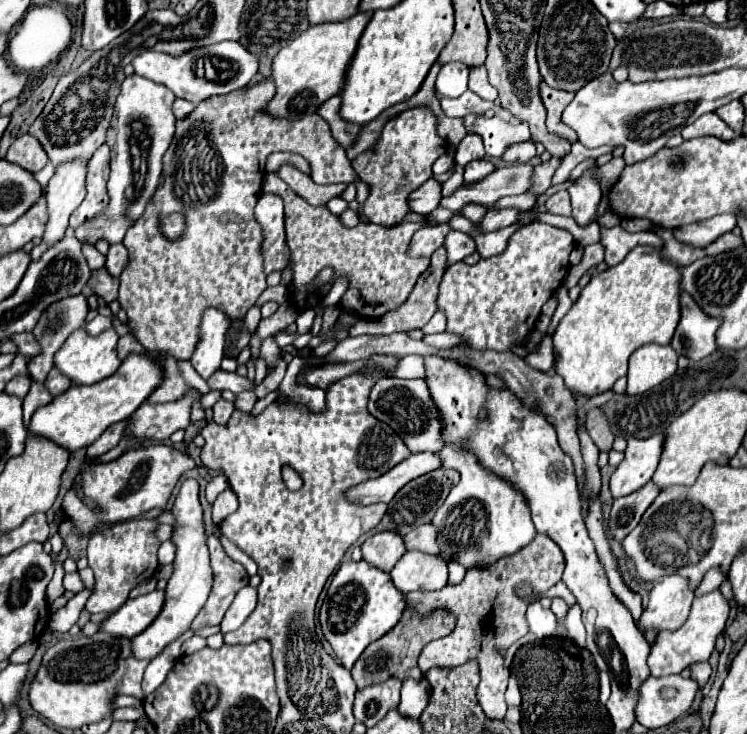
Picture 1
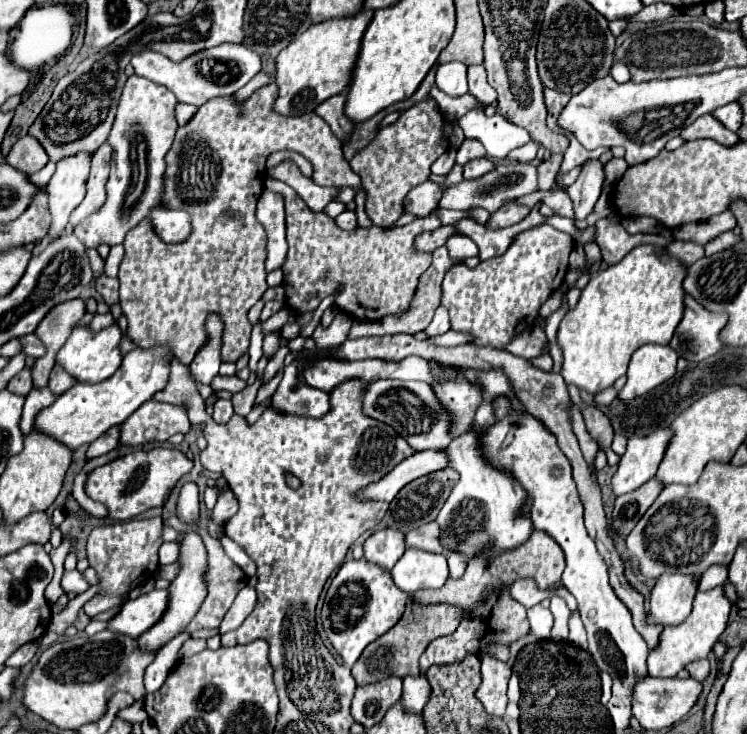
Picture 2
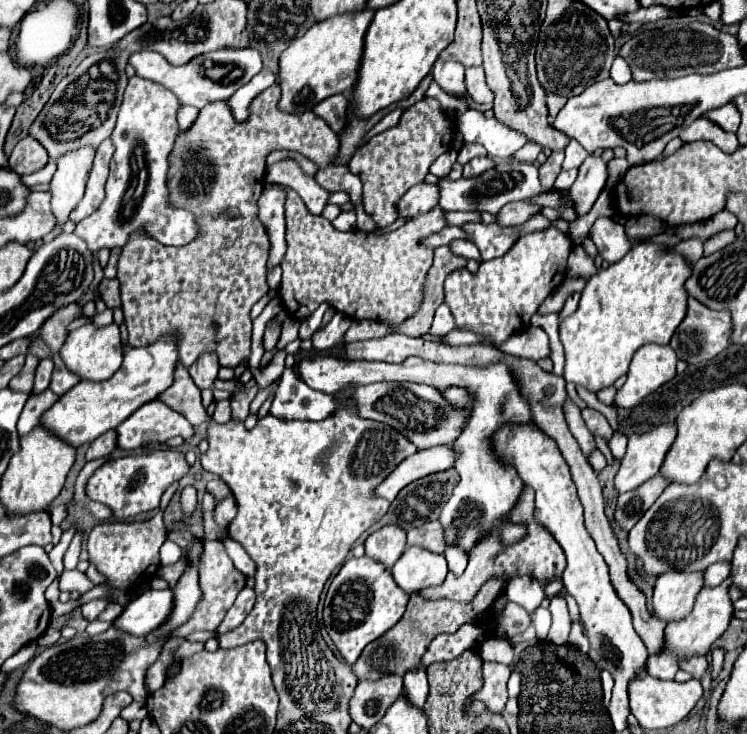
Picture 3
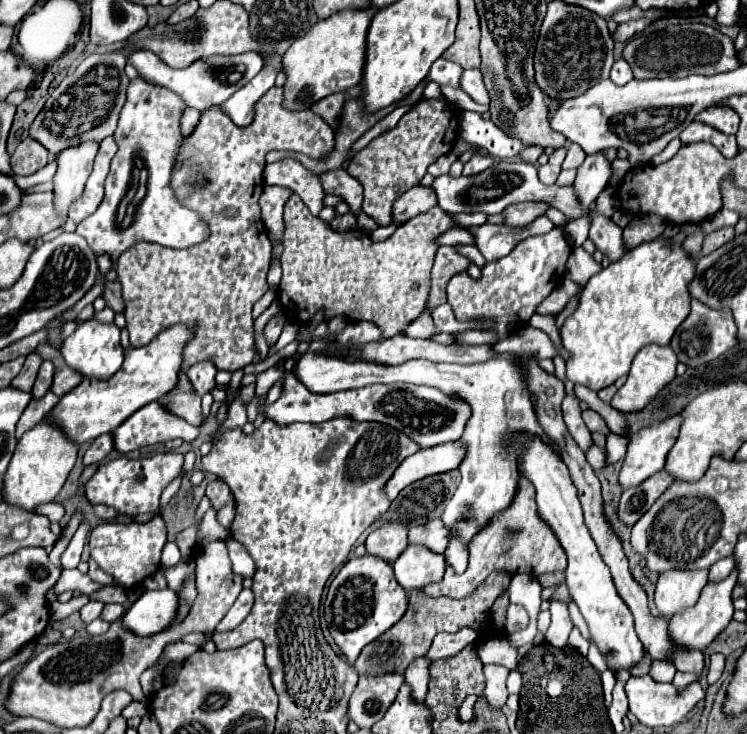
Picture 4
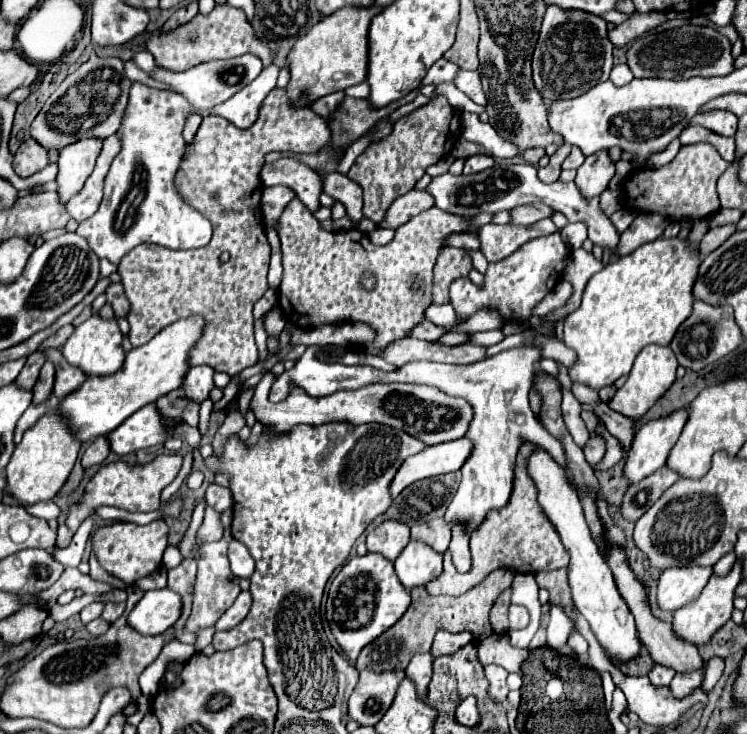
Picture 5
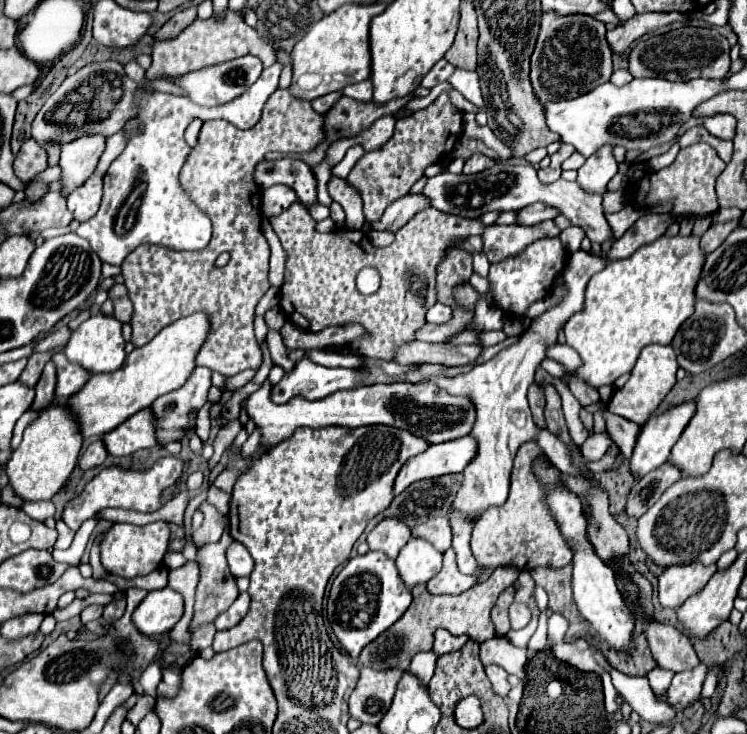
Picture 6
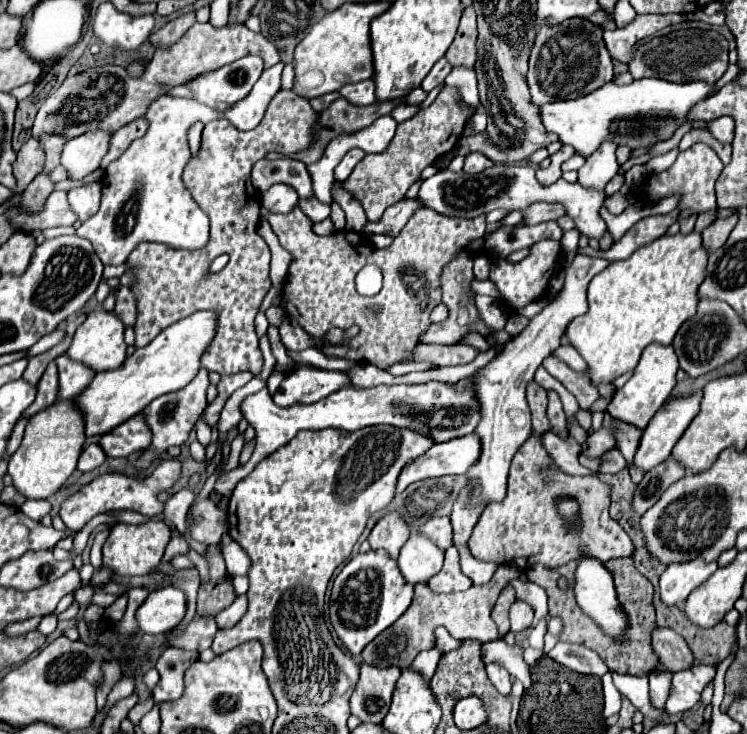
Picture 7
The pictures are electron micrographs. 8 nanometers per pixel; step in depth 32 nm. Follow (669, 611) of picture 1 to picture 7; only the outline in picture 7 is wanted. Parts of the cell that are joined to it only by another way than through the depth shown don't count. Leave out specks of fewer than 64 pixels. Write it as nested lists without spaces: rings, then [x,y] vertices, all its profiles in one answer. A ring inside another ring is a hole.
[[[692,560],[692,564],[670,564],[660,576],[660,598],[666,606],[680,606],[684,600],[702,586],[718,570],[716,562],[704,564]]]

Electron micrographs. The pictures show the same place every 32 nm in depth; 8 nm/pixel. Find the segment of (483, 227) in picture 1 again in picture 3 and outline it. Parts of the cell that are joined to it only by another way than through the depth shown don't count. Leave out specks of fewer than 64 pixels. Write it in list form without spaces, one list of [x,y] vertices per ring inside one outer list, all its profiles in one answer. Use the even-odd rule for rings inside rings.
[[[510,202],[506,204],[498,214],[496,214],[496,224],[498,226],[516,226],[528,220],[528,216],[540,212],[540,206],[536,204],[526,204],[526,202]]]

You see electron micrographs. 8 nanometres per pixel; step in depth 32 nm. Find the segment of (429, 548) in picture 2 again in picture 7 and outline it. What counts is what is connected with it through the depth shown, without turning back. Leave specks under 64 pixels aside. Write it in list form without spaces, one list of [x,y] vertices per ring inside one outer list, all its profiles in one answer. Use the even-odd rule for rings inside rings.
[[[448,516],[426,520],[422,526],[418,526],[418,532],[428,536],[440,550],[446,550],[452,546],[452,526]]]

